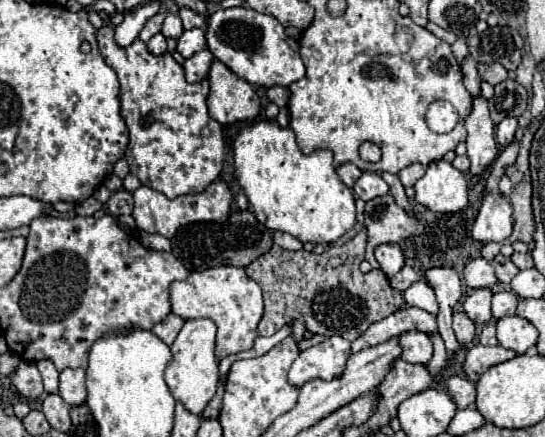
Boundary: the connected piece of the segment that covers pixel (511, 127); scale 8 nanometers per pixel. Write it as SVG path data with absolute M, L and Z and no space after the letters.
M505 117L505 121L501 121L501 123L495 127L497 143L499 143L501 147L507 147L507 145L513 141L515 131L517 131L517 119L515 119L515 117Z

